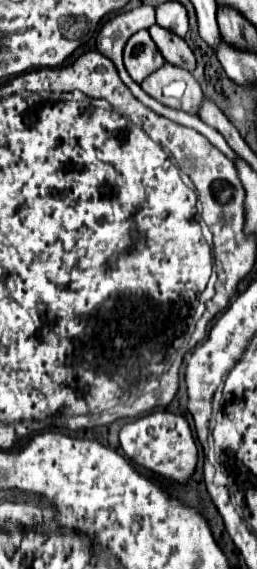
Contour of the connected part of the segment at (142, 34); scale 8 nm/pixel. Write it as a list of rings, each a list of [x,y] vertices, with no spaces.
[[[146,30],[136,32],[124,48],[124,66],[136,84],[142,84],[142,80],[150,76],[150,72],[162,68],[164,62],[166,60]]]

